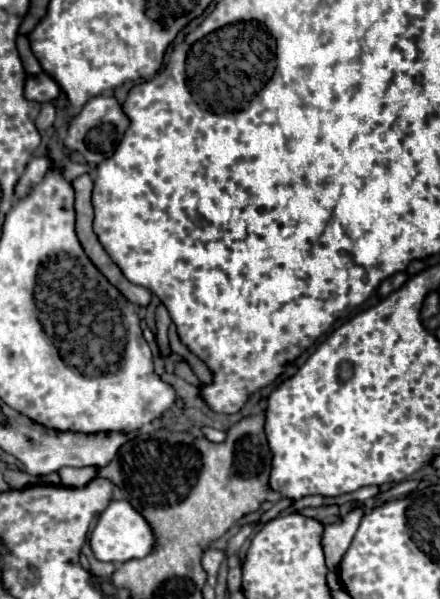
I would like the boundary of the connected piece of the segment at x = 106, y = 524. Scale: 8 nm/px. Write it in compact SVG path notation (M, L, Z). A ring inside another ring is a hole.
M112 500L110 506L98 516L96 528L90 538L90 546L98 560L124 564L128 560L144 558L146 554L150 554L156 548L156 540L150 524L140 512L136 512L136 508L132 508L132 504L128 504L128 500Z

